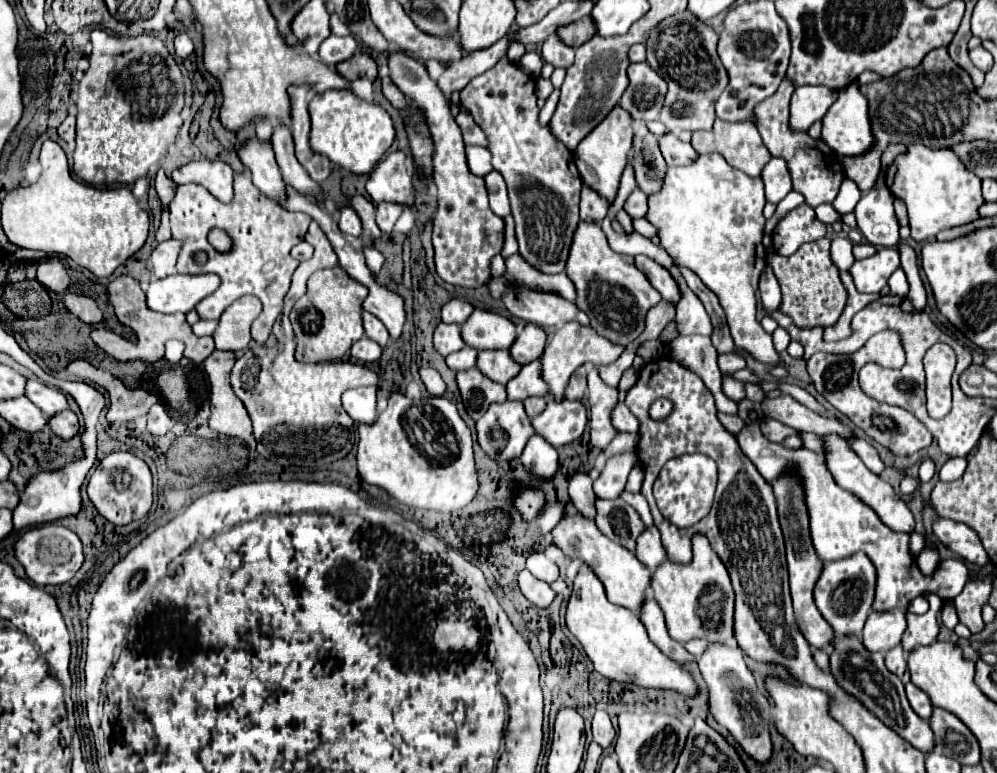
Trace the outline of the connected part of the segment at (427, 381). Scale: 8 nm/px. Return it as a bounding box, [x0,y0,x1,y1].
[419,366,445,396]

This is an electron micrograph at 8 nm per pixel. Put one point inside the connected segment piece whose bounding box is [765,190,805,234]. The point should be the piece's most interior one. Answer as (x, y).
(793, 199)

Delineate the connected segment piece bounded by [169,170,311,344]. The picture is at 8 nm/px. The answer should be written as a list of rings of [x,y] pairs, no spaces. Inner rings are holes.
[[[249,170],[237,174],[233,186],[235,198],[229,204],[215,200],[211,192],[199,184],[185,184],[177,188],[175,198],[169,204],[173,238],[183,244],[177,258],[177,272],[179,274],[213,272],[221,278],[221,286],[203,302],[199,302],[199,306],[195,306],[197,314],[203,320],[219,320],[223,310],[245,294],[257,296],[263,304],[263,310],[259,318],[251,324],[251,336],[255,342],[263,344],[271,334],[275,318],[283,310],[283,298],[289,290],[291,276],[299,266],[299,260],[291,258],[289,250],[305,238],[311,218],[303,212],[289,212],[281,206],[275,206],[273,202],[267,202],[267,198],[263,198],[263,194],[259,194],[259,188],[251,182]],[[211,228],[227,232],[227,236],[233,242],[231,250],[219,252],[209,244],[207,234]],[[195,250],[205,250],[209,254],[207,264],[199,266],[193,262]]]

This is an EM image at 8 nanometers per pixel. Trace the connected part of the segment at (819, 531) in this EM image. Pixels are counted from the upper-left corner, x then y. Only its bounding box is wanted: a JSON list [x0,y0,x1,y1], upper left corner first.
[737,424,971,612]

